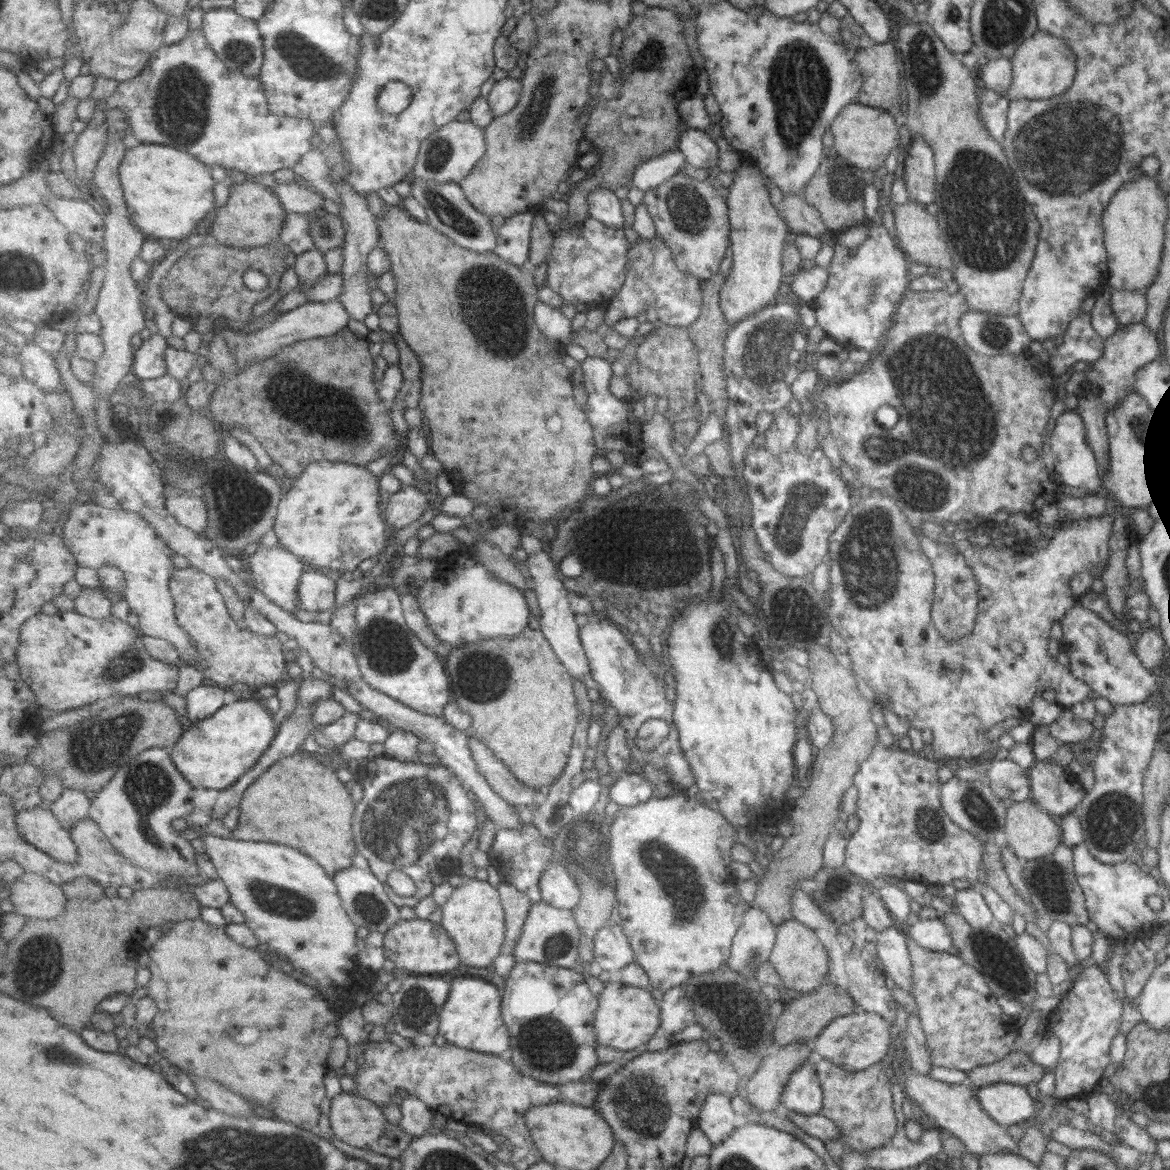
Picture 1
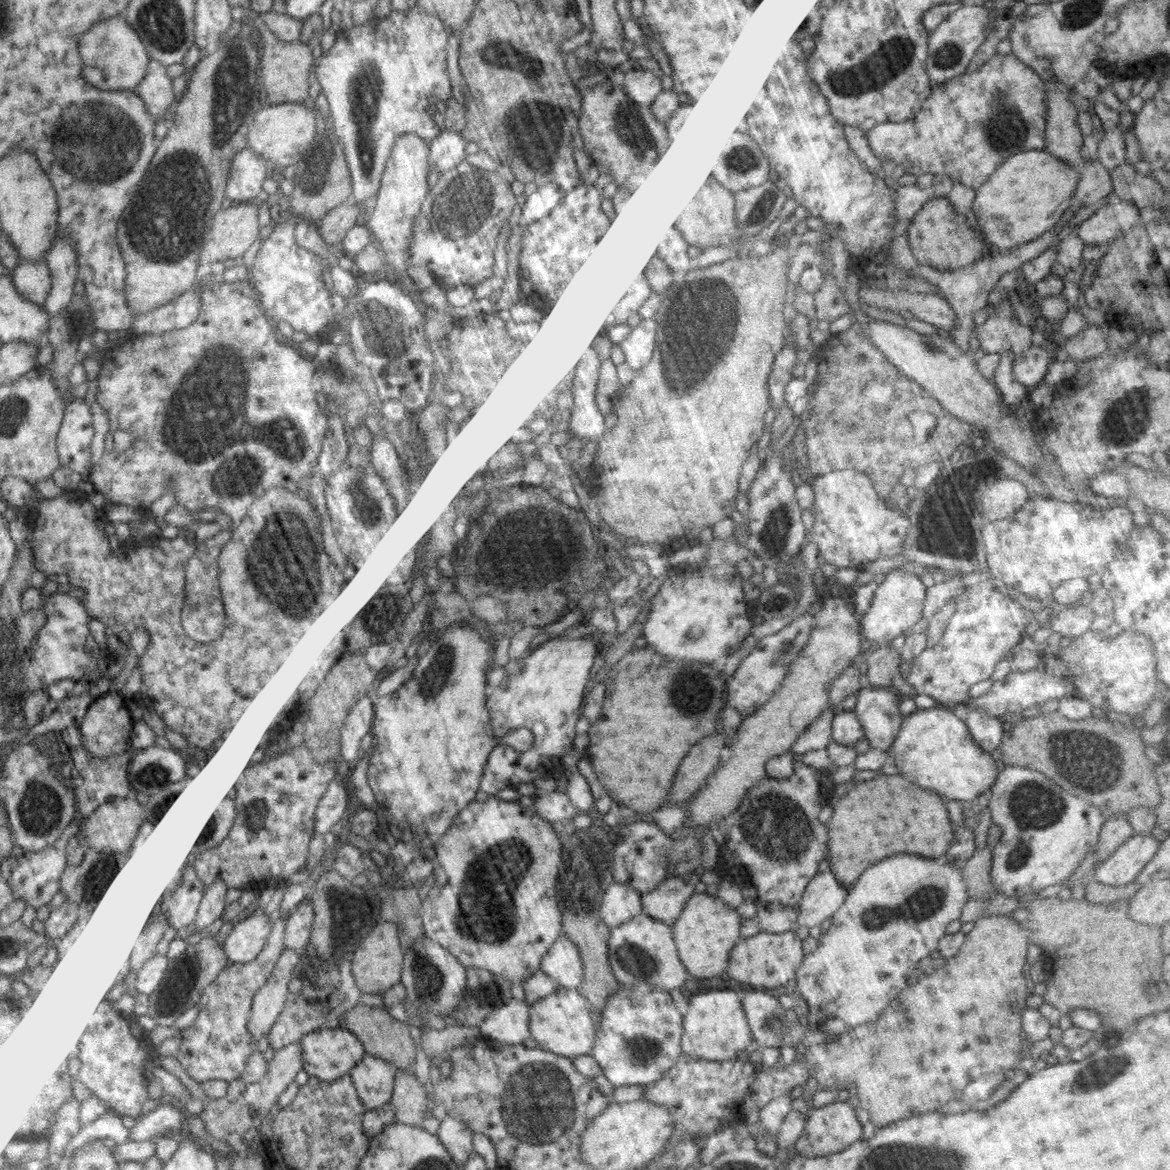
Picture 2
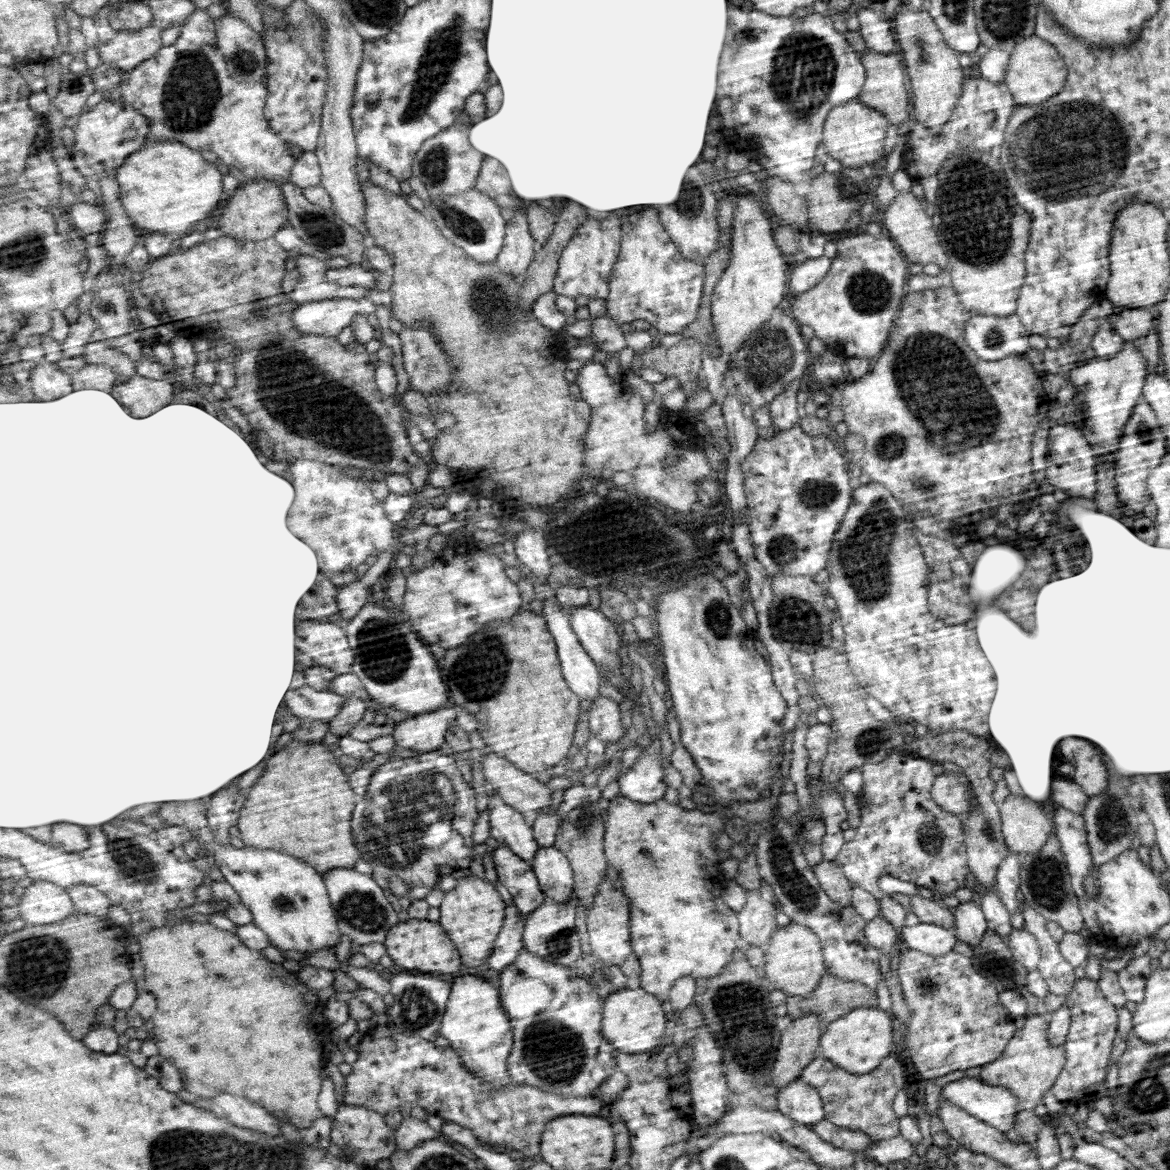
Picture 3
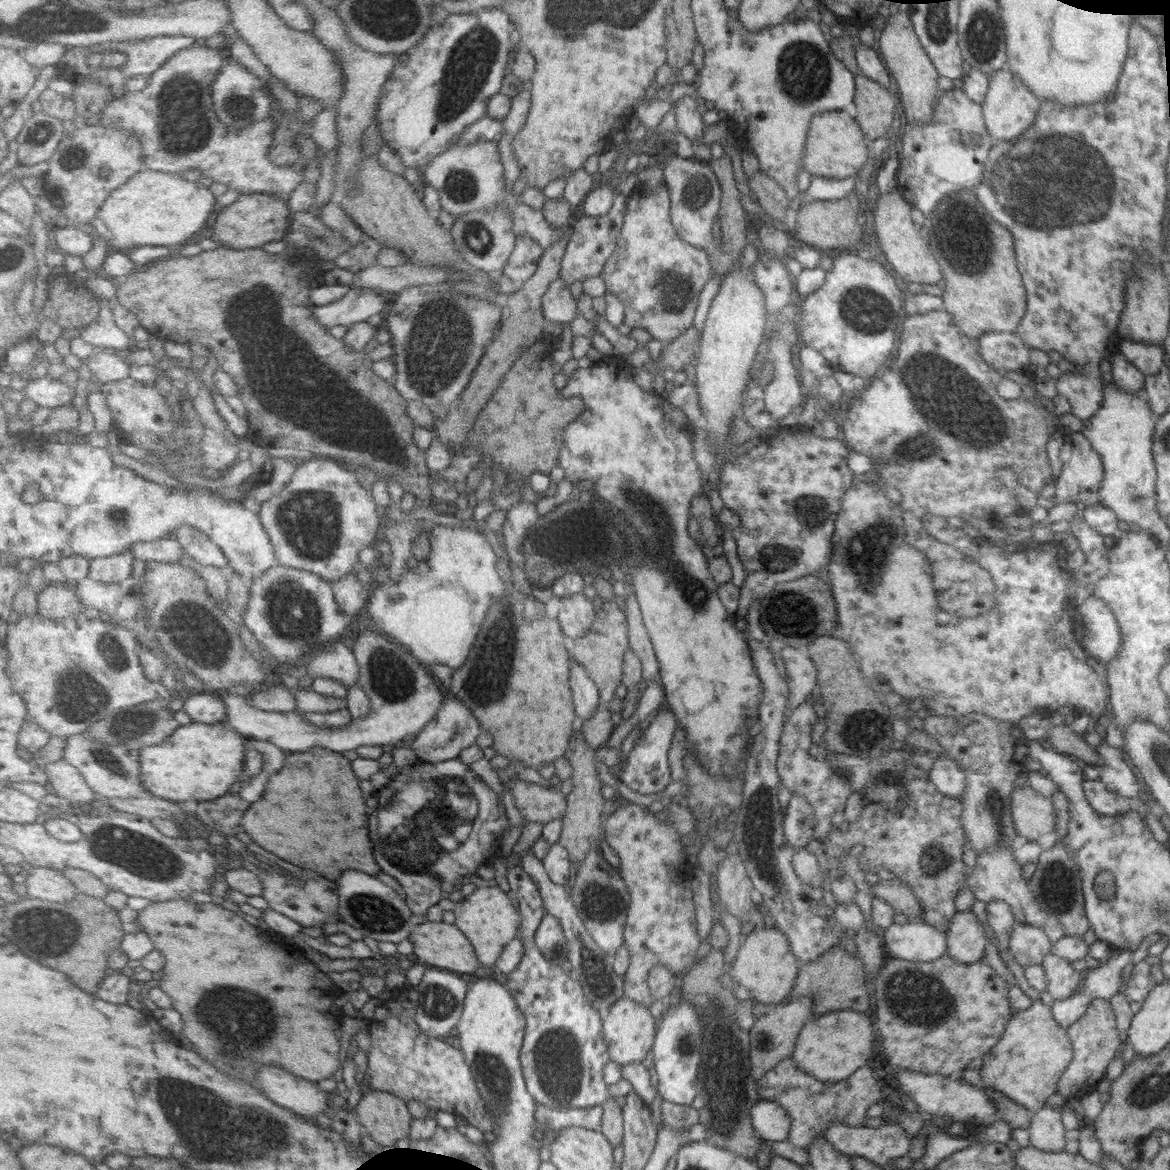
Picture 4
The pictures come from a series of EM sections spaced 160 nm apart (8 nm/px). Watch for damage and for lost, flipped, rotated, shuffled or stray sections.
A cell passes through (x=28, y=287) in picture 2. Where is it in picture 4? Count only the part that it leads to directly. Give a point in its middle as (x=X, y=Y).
(x=1147, y=358)

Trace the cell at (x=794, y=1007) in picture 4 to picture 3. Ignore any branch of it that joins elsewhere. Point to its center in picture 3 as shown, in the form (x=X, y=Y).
(x=801, y=1043)

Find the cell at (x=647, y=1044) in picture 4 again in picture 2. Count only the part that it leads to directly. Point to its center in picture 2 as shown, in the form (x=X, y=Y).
(x=561, y=1024)

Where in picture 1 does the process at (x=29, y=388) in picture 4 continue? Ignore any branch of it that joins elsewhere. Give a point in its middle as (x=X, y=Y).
(x=39, y=365)

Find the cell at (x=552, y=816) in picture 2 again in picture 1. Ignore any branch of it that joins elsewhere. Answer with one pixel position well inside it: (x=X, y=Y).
(x=631, y=790)

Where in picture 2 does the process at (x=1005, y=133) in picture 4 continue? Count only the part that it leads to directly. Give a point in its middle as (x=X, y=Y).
(x=111, y=58)

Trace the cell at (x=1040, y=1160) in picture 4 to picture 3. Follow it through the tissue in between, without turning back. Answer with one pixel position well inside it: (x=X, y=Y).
(x=970, y=1133)

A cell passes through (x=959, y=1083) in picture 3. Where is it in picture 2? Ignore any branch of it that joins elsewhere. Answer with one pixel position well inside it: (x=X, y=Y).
(x=159, y=1121)

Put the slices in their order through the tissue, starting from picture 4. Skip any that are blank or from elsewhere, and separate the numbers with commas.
4, 3, 1, 2

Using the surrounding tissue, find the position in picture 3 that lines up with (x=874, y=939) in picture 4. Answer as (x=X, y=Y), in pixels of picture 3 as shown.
(x=889, y=941)

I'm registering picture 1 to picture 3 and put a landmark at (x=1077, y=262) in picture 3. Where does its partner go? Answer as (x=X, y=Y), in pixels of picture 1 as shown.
(x=1077, y=262)

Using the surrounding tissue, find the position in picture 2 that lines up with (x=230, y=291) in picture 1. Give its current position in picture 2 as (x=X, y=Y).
(x=949, y=298)

